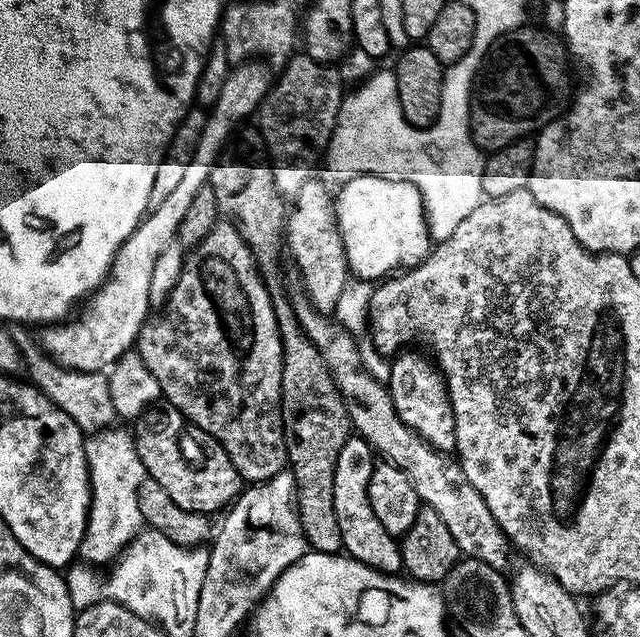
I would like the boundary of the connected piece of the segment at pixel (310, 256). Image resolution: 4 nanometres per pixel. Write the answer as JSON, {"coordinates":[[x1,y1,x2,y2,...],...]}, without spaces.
{"coordinates":[[310,177,297,189,291,202,291,209,285,219,284,245,293,253,293,262,301,273,303,293,319,313,332,315,343,293,343,288,351,279,347,252,343,236,337,223,337,208,334,195,317,179]]}

